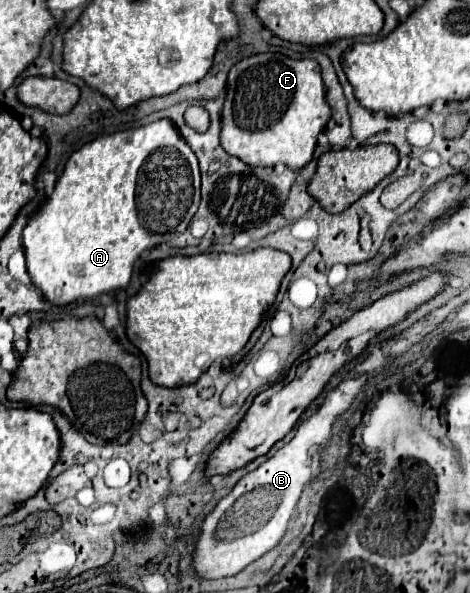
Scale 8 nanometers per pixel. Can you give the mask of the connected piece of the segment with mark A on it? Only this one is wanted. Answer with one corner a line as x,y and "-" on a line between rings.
171,120
101,136
69,156
53,194
25,226
29,278
55,306
123,290
139,256
183,234
197,206
197,158

